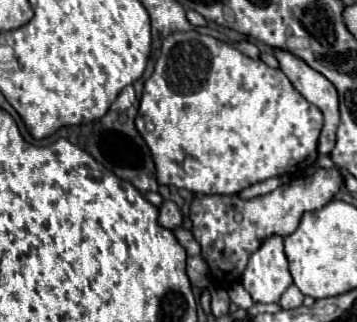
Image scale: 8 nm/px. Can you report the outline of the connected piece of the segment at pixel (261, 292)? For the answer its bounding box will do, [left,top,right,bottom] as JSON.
[241,235,293,303]

